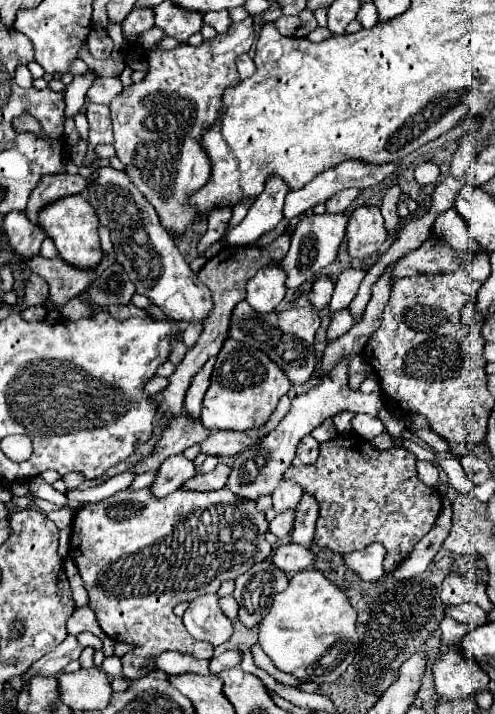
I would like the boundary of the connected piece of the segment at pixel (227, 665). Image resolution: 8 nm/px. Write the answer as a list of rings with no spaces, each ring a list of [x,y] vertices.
[[[225,651],[225,653],[221,653],[221,655],[217,655],[217,657],[213,657],[211,659],[211,663],[209,663],[209,669],[211,669],[211,673],[215,673],[215,675],[219,675],[221,671],[225,671],[225,669],[231,669],[231,667],[235,667],[235,665],[239,665],[241,663],[241,653],[239,651]]]

